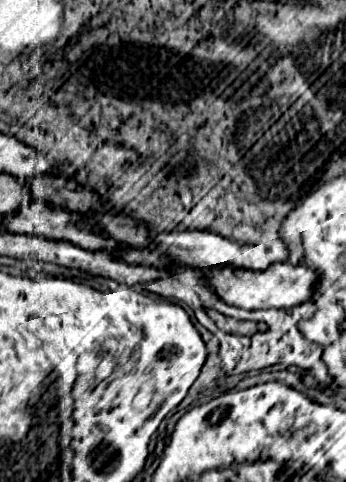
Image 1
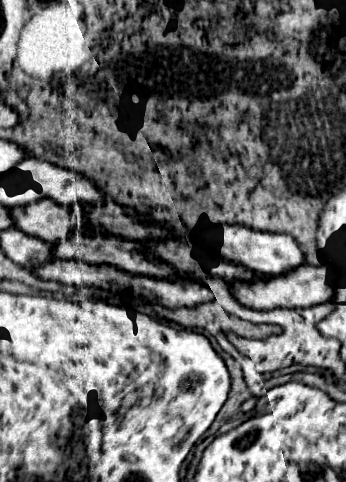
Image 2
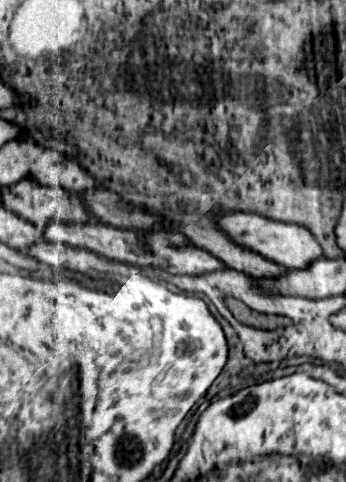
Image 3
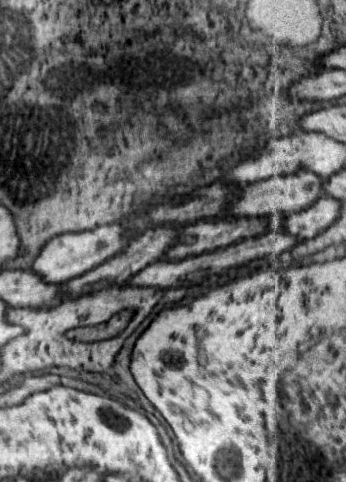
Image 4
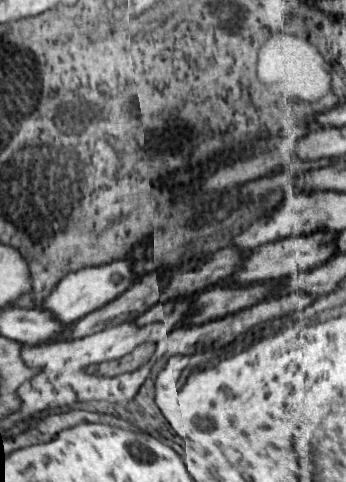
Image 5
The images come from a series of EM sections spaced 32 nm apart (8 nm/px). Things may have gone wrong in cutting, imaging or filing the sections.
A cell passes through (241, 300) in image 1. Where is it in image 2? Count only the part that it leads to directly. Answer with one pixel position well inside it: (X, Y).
(311, 286)

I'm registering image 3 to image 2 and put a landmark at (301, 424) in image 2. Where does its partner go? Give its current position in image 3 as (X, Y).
(303, 416)

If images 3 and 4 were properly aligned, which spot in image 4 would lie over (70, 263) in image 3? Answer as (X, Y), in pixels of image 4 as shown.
(262, 251)

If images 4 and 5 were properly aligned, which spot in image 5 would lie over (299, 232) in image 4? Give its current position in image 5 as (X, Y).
(322, 288)

